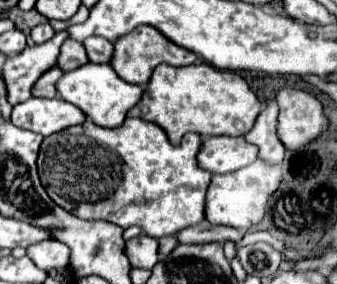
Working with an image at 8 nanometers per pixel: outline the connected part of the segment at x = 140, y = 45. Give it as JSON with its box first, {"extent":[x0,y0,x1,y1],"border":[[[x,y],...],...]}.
{"extent":[110,25,196,85],"border":[[[142,25],[142,27],[136,27],[134,31],[130,31],[128,35],[122,35],[116,43],[114,43],[114,53],[112,53],[112,59],[110,59],[110,65],[112,69],[128,83],[136,83],[136,85],[146,85],[154,67],[160,65],[160,63],[168,63],[168,65],[176,65],[176,67],[182,67],[182,65],[192,65],[196,63],[196,55],[192,51],[186,51],[184,47],[178,47],[176,43],[172,43],[170,39],[166,39],[162,33],[156,31],[156,27],[150,27],[150,25]]]}

